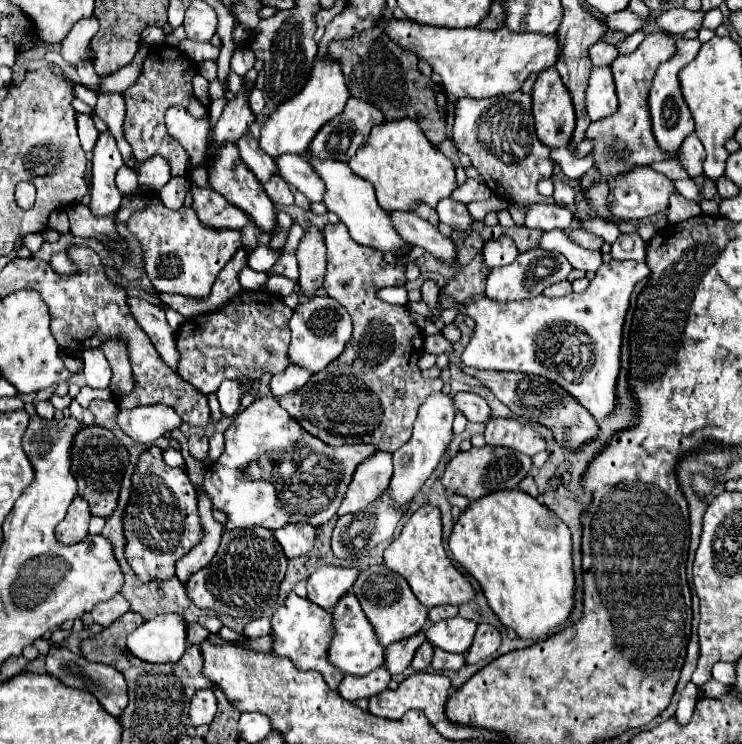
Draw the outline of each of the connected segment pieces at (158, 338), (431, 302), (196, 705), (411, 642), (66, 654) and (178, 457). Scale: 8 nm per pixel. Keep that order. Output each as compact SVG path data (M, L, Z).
M128 296L128 308L130 308L134 320L138 322L138 326L152 340L160 358L172 370L176 370L178 352L176 352L176 342L174 342L174 330L168 326L168 322L164 318L164 310L156 304L150 304L148 300L136 298L136 296L132 296L132 298Z
M426 278L424 284L422 284L422 300L430 308L430 318L428 320L436 320L440 316L440 312L438 312L438 294L440 294L440 286L436 284L436 280Z
M202 690L196 692L196 696L190 702L190 722L194 726L210 724L216 716L216 698L212 690Z
M418 632L418 634L410 636L410 638L404 638L404 640L396 642L396 644L390 644L390 646L388 646L386 664L384 664L384 666L388 668L388 672L390 672L390 674L400 674L400 672L404 672L404 668L412 662L416 650L418 650L420 644L424 644L424 642L426 642L424 632Z
M50 644L50 652L46 656L46 670L48 670L48 674L58 676L60 680L64 680L64 684L68 684L72 688L80 688L80 690L92 692L98 698L98 702L102 704L102 708L108 714L112 714L112 716L122 716L124 708L128 706L126 680L114 666L88 662L88 660L84 660L84 656L72 654L68 648L60 648L56 644Z
M164 448L164 450L162 450L162 458L164 458L164 462L166 462L168 466L180 466L180 468L186 468L182 454L180 454L178 450L174 450L174 448Z

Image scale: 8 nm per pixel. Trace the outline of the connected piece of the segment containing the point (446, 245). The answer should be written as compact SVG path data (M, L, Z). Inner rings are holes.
M388 212L394 230L410 246L422 246L426 252L450 262L456 256L454 244L438 232L436 226L422 220L414 212Z

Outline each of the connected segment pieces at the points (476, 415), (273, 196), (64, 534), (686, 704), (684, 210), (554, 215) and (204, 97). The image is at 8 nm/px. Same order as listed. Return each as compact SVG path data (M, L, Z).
M458 392L454 394L454 404L456 404L456 410L464 412L468 422L486 422L490 418L490 406L478 394Z
M274 174L274 176L272 176L268 182L264 182L262 186L264 186L268 198L270 198L274 204L284 204L284 206L294 204L294 196L292 196L292 192L290 192L290 186L288 186L278 174Z
M76 496L66 512L66 518L56 526L58 542L64 542L64 544L80 542L88 534L88 522L90 522L88 502Z
M688 682L680 694L680 702L678 702L678 710L676 710L676 720L680 720L680 724L692 716L698 696L700 696L700 688L696 688L696 684Z
M680 194L672 196L670 200L670 208L668 208L668 222L670 224L678 224L682 220L688 220L688 218L694 218L700 214L700 206L692 200L686 200L682 198Z
M528 204L524 226L538 228L542 232L550 232L554 228L568 230L572 226L572 212L556 204Z
M194 74L194 80L192 80L192 86L194 86L194 94L200 98L202 104L208 104L208 80L202 78L200 74Z

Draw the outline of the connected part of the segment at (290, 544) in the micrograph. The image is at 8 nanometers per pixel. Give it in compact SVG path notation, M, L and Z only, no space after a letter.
M288 524L274 532L286 558L306 556L316 544L316 526L312 524Z

